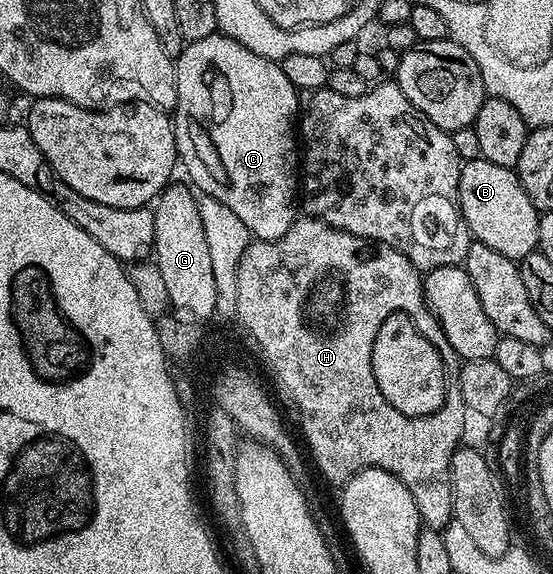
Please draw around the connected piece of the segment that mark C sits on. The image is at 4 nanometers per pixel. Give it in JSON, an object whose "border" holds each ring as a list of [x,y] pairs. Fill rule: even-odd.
{"border":[[[219,32],[206,36],[206,40],[189,42],[175,59],[176,63],[176,109],[174,125],[176,152],[181,167],[185,168],[189,178],[194,182],[193,187],[205,197],[218,200],[236,215],[238,220],[248,229],[249,235],[257,241],[272,242],[280,239],[289,231],[298,214],[298,142],[294,127],[298,122],[301,95],[297,88],[286,78],[280,63],[271,62],[269,58],[258,56],[248,48],[242,48],[236,40],[230,40]]]}

